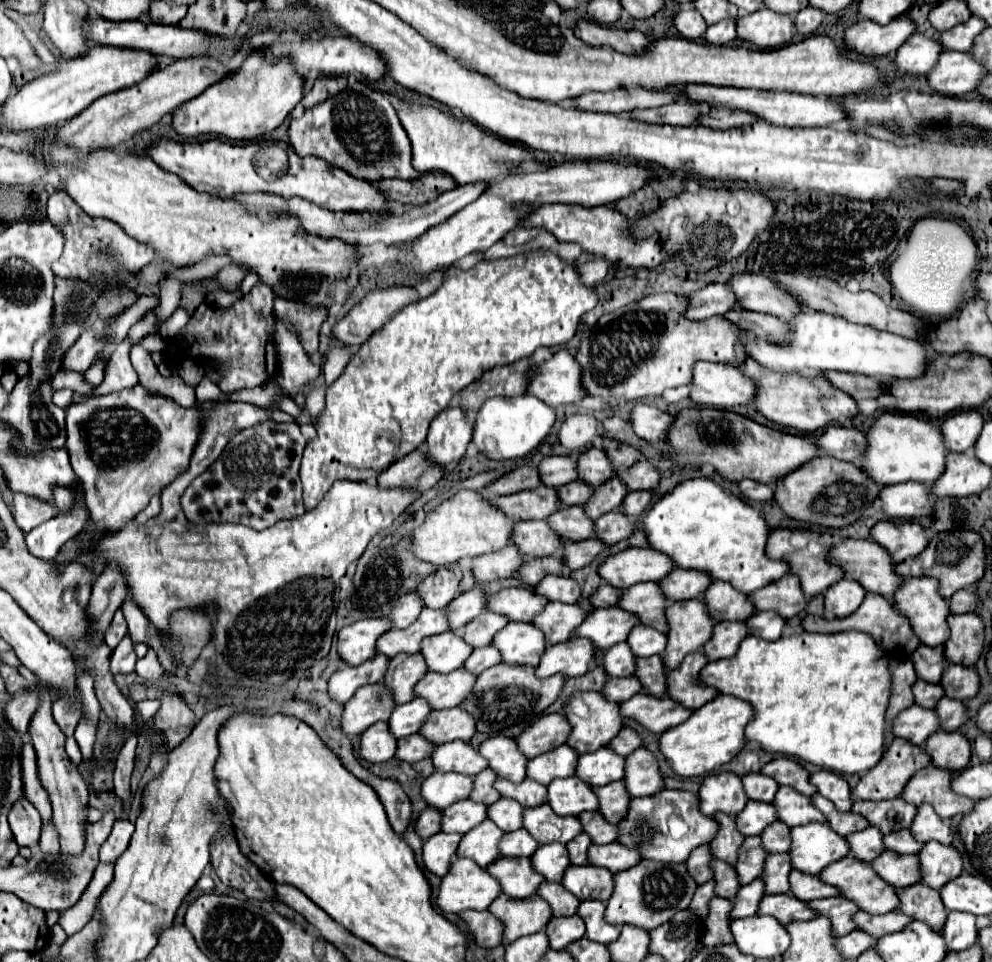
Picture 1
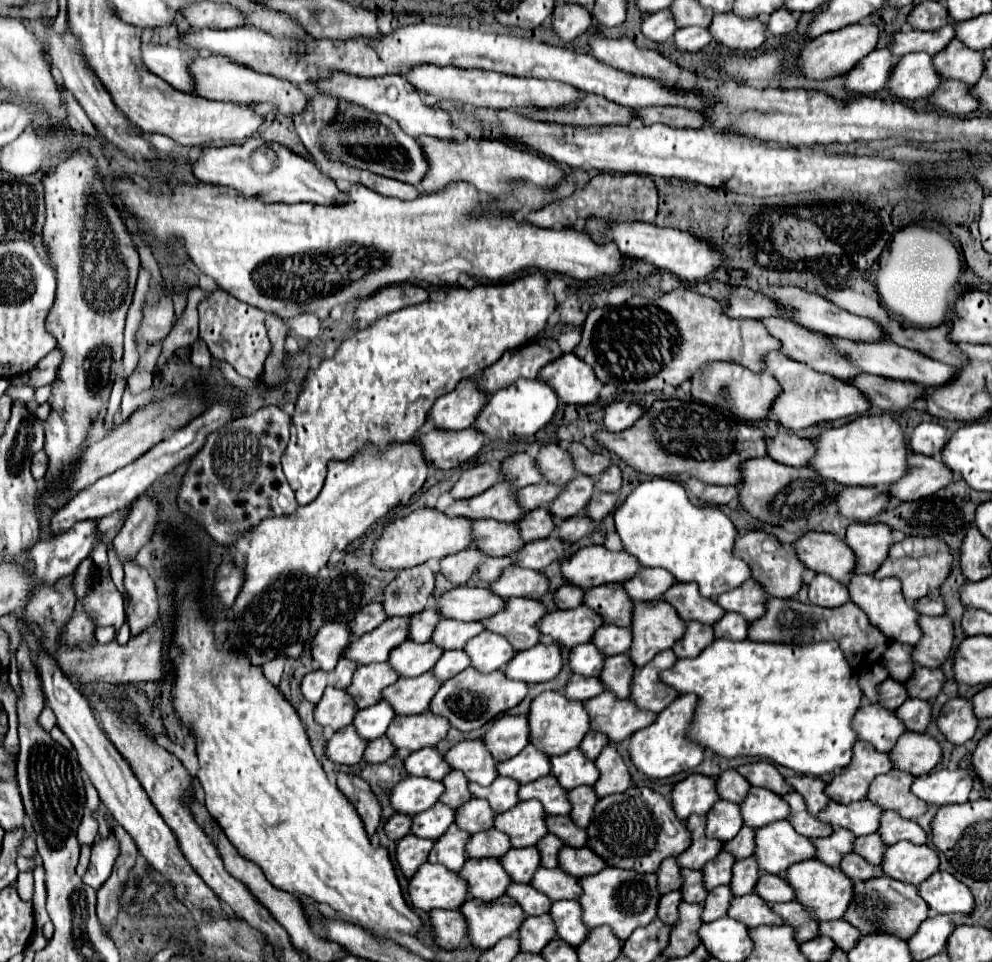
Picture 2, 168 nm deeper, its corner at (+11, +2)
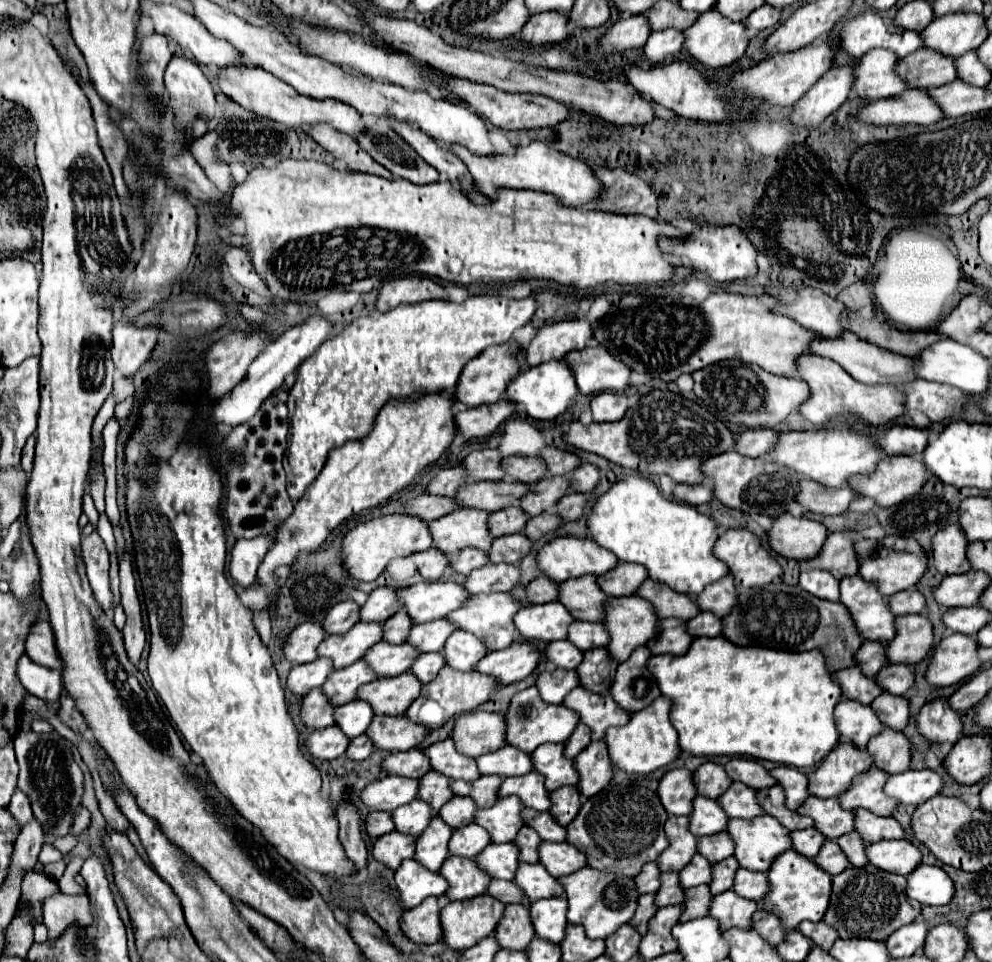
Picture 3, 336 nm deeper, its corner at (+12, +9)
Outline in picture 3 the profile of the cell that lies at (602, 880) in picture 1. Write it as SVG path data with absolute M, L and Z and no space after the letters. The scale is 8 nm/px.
M521 863L515 871L513 881L525 893L529 903L535 903L547 897L563 897L563 887L557 883L555 877L547 873L547 869L543 869L541 863L535 863L535 865Z

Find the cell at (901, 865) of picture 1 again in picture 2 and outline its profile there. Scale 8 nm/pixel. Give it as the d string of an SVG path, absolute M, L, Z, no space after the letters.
M856 852L844 856L842 864L840 864L840 870L844 874L848 874L852 880L870 880L874 876L882 876L884 870L882 866L874 866L870 862L866 862L862 856L858 856Z

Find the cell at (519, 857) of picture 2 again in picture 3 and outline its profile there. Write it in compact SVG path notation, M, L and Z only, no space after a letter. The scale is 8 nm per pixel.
M491 843L479 853L479 857L475 855L475 863L481 871L495 879L513 879L515 869L519 865L517 853L517 845L513 843Z

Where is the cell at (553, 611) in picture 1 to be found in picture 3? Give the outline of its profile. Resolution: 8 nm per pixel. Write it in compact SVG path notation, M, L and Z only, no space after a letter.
M479 593L479 595L473 595L469 597L459 609L451 611L447 615L447 621L451 621L457 629L463 629L463 631L469 631L473 633L475 637L479 637L485 647L489 651L495 651L495 649L503 649L507 645L511 645L511 641L515 641L515 627L511 623L511 617L519 611L519 603L509 595L509 593Z

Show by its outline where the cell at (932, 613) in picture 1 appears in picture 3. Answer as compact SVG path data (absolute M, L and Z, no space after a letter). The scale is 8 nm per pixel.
M859 575L843 577L839 581L841 603L847 607L855 629L863 639L869 641L891 641L895 637L895 625L887 599L875 589L875 585L863 581Z

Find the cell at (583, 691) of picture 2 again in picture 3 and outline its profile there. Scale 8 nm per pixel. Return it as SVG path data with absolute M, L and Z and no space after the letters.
M545 669L539 673L535 687L539 689L539 695L547 703L561 703L563 697L579 685L579 679L575 677L575 671L565 669Z

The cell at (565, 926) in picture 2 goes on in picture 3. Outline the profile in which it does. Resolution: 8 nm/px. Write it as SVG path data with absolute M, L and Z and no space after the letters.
M541 899L531 903L531 923L533 931L539 939L547 939L551 943L559 943L563 939L567 927L567 901L565 899Z

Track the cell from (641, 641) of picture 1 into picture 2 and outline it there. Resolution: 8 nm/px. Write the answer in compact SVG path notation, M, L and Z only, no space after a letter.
M606 624L596 632L592 642L606 654L606 656L616 656L616 654L628 654L632 646L632 630L630 628L620 628L614 624Z

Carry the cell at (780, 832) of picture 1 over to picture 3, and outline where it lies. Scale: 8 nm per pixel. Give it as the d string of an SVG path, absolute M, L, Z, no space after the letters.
M727 831L715 833L711 837L699 837L699 841L697 841L697 853L703 855L709 863L717 863L717 861L731 857L733 849L735 849L735 845L733 845L731 837L727 837Z

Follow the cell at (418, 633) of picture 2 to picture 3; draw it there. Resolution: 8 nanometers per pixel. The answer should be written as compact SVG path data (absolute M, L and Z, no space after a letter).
M397 611L393 617L389 617L387 623L383 623L383 641L391 645L405 643L411 627L413 627L413 621L407 617L407 613Z

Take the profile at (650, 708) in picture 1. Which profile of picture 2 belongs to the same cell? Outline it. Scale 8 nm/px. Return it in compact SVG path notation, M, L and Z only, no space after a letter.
M602 692L584 706L590 714L590 728L604 732L614 742L632 736L640 728L652 724L658 716L650 710L640 710L632 700L616 698L612 692Z

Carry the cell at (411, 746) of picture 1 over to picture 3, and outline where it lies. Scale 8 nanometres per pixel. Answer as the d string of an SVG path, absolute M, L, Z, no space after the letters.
M359 735L355 739L349 741L349 747L345 751L345 755L353 761L363 761L373 753L373 745L371 741L367 741L367 735Z

